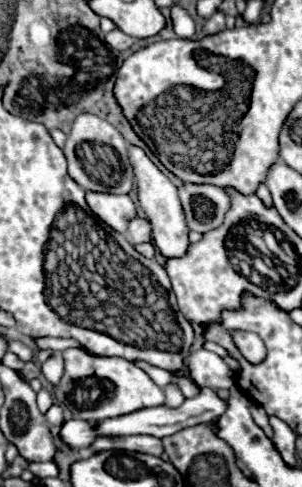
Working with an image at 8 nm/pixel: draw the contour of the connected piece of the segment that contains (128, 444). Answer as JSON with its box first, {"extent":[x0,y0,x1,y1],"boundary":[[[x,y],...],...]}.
{"extent":[87,435,163,455],"boundary":[[[131,435],[131,437],[97,437],[87,453],[101,453],[103,449],[119,449],[119,451],[139,451],[149,455],[161,455],[163,445],[161,439],[151,435]]]}

